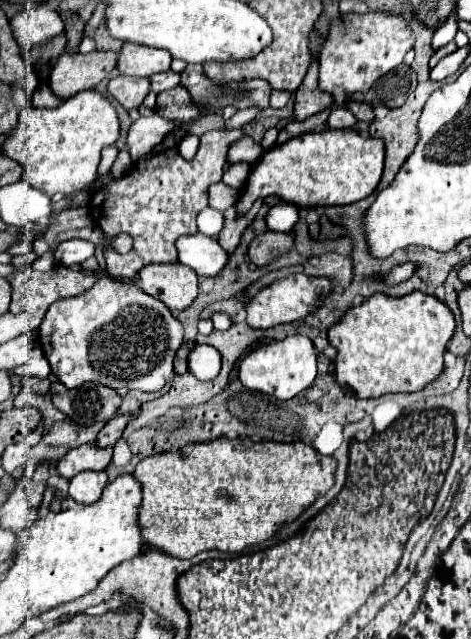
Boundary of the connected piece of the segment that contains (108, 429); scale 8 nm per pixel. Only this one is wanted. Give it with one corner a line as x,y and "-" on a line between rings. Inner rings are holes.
126,413
126,415
116,415
116,417
112,417
112,419
102,427
102,431
98,433
96,443
98,443
100,447
114,445
114,443
122,437
122,431
126,429
126,425
128,425
130,421
134,421
134,419
136,419
136,413

